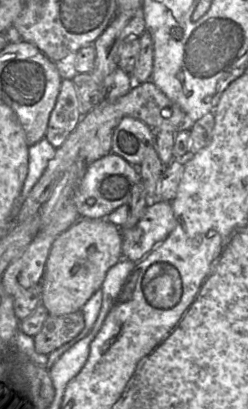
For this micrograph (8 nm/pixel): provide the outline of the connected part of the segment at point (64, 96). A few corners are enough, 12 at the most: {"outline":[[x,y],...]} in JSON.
{"outline":[[63,78],[44,138],[58,149],[81,117],[76,87]]}

